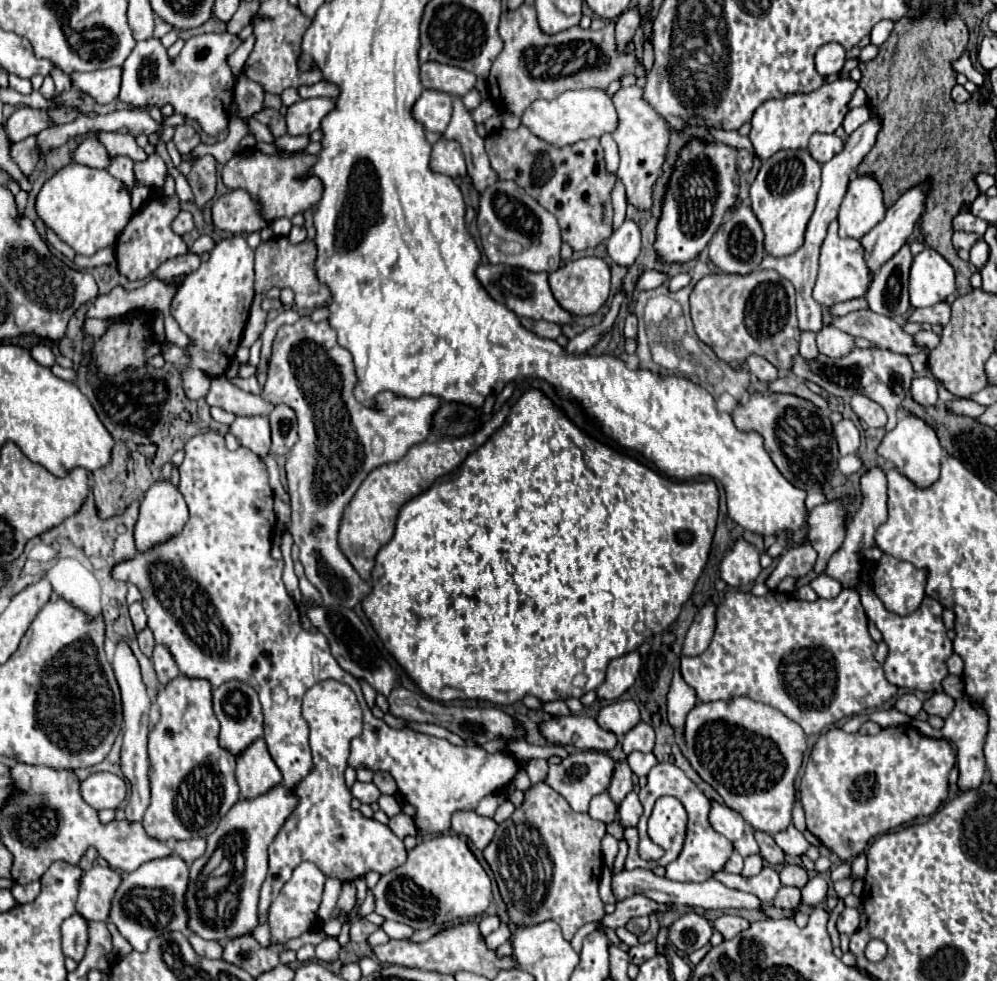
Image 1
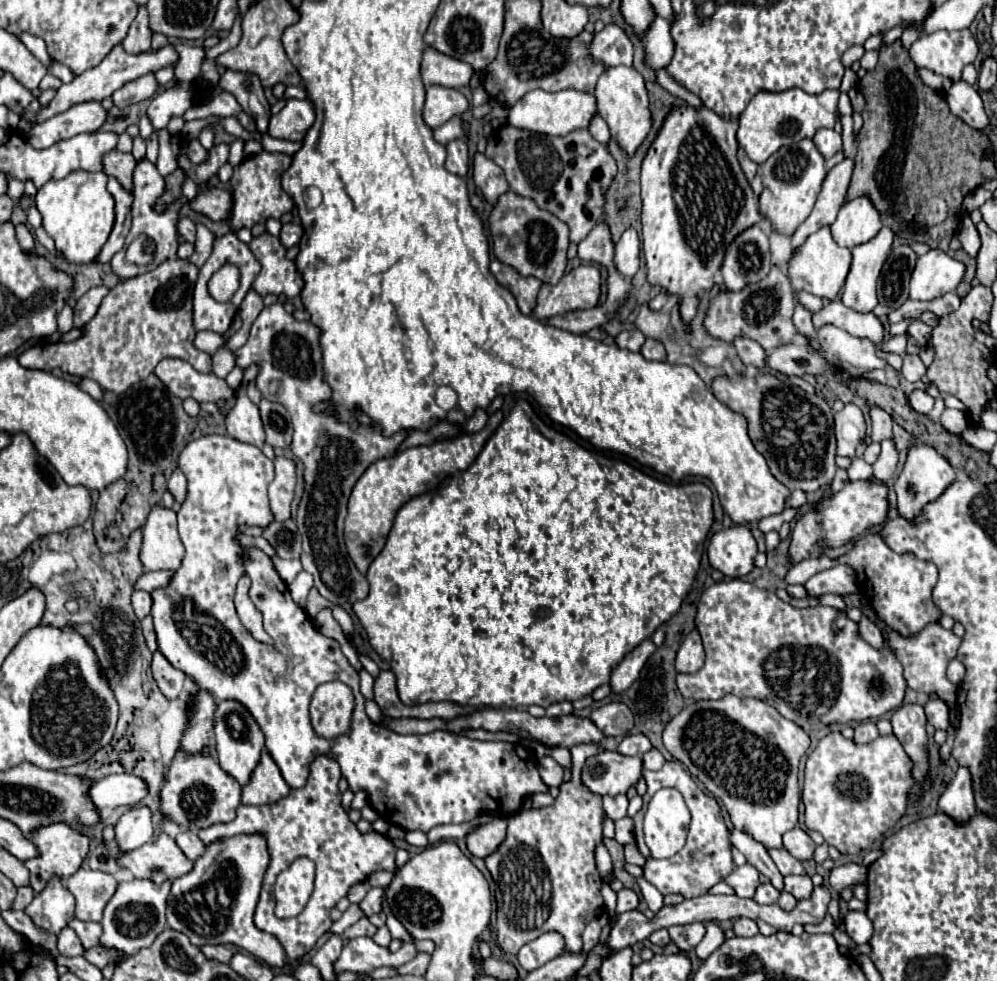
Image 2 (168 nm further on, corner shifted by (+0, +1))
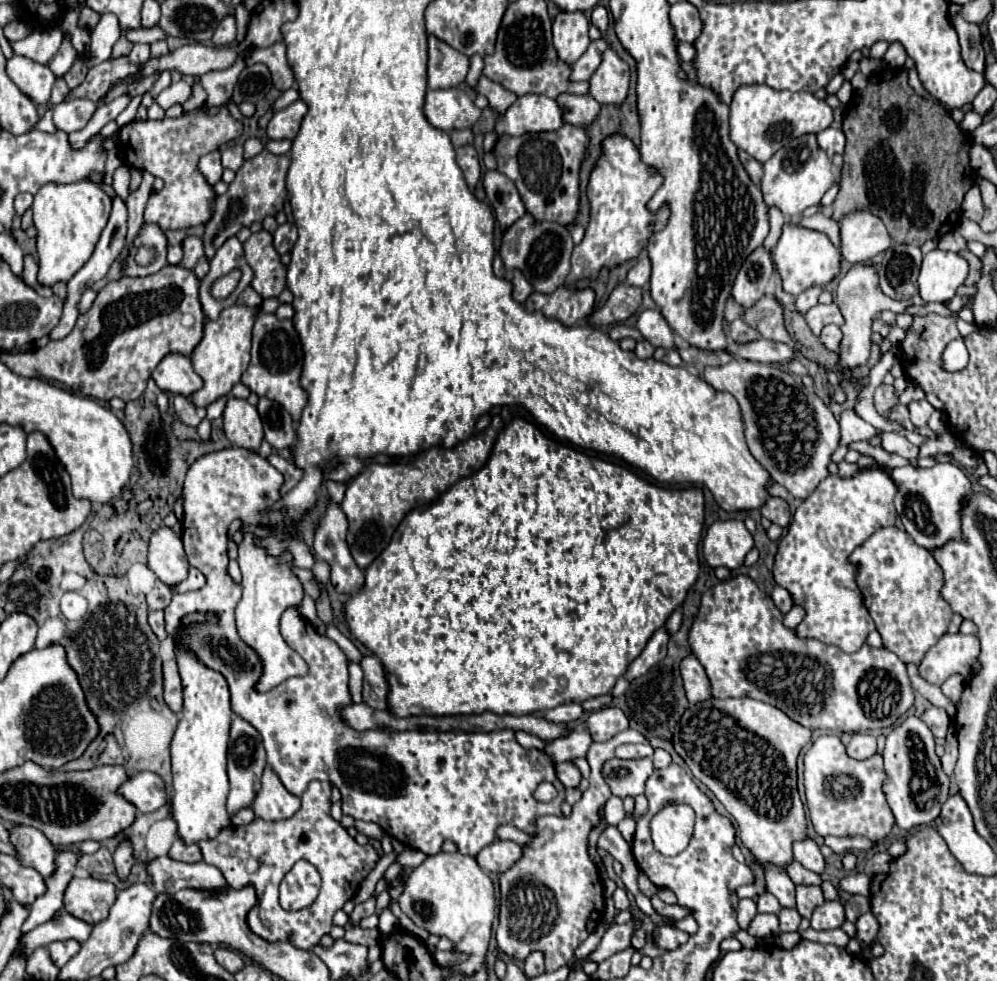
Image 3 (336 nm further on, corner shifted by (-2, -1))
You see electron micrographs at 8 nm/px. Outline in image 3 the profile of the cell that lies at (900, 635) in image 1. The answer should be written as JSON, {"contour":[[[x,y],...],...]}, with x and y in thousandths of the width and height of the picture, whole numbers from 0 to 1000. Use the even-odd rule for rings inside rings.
{"contour":[[[948,645],[934,664],[926,670],[922,678],[922,688],[936,696],[946,698],[954,688],[966,688],[968,692],[976,690],[982,684],[982,666],[984,655],[980,647],[954,647]]]}

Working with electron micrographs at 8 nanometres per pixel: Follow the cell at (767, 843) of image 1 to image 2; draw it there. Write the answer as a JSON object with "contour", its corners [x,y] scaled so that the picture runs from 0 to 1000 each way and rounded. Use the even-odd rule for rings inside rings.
{"contour":[[[771,865],[771,872],[773,872],[779,886],[785,892],[805,892],[807,890],[803,880],[795,872],[791,872],[791,867],[787,867],[787,865]]]}

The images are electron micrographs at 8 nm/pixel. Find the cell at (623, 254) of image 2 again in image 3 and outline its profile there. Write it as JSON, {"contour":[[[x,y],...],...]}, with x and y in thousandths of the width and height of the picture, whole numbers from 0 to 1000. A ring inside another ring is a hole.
{"contour":[[[643,262],[639,270],[629,278],[629,291],[645,293],[651,286],[651,280],[653,280],[653,268],[649,262]]]}

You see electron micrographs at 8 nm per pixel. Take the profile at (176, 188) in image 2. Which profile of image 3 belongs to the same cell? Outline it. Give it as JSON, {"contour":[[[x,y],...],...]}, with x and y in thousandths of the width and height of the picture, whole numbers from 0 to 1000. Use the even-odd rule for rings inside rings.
{"contour":[[[202,107],[190,115],[184,115],[178,121],[145,121],[131,123],[119,131],[117,152],[125,168],[149,174],[153,180],[163,182],[165,191],[159,197],[153,197],[145,211],[145,227],[155,227],[161,235],[188,233],[208,227],[216,211],[216,195],[204,182],[198,172],[200,162],[226,148],[228,144],[238,142],[244,136],[244,125],[234,121],[228,109],[220,109],[216,117],[210,115],[210,107]]]}

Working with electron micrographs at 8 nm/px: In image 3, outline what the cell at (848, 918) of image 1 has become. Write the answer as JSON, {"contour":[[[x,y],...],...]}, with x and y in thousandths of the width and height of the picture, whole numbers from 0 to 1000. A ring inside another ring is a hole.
{"contour":[[[870,929],[860,939],[860,957],[864,959],[864,965],[870,965],[874,959],[878,959],[880,951],[882,951],[882,939],[874,929]]]}

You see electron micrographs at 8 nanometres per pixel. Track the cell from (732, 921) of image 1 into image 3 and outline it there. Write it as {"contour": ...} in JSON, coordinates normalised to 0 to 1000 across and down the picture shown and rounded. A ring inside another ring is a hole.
{"contour":[[[759,931],[753,945],[751,945],[751,953],[759,955],[759,957],[767,957],[773,953],[781,951],[781,937],[779,933],[763,933]]]}

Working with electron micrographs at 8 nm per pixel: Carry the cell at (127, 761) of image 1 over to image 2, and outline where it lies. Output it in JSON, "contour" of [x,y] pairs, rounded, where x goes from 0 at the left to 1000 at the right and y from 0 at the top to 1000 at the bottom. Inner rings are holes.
{"contour":[[[133,823],[125,831],[121,831],[115,843],[115,857],[119,859],[119,863],[123,867],[129,867],[151,857],[151,851],[153,851],[151,835],[153,831],[149,823]]]}

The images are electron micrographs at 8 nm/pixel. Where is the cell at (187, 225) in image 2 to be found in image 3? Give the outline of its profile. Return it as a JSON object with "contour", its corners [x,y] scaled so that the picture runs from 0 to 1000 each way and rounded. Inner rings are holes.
{"contour":[[[188,242],[184,246],[184,264],[182,264],[180,270],[192,276],[202,262],[204,262],[204,248],[202,248],[202,244],[200,242]]]}

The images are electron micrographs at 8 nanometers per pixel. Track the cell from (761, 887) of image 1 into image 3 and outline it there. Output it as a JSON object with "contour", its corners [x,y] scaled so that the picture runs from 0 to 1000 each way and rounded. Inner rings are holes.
{"contour":[[[767,910],[759,918],[759,929],[761,931],[777,931],[779,933],[783,929],[783,925],[781,925],[781,918],[773,910]]]}

